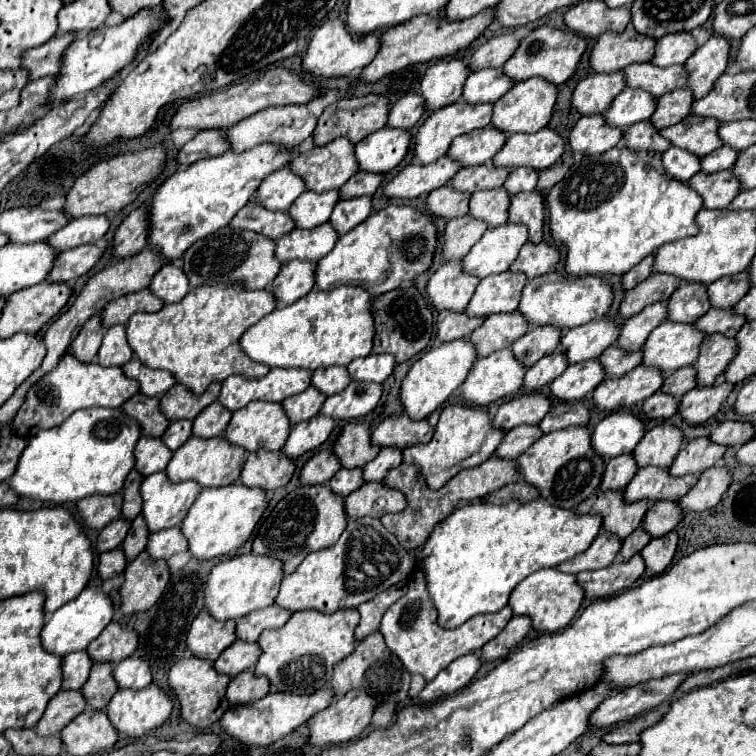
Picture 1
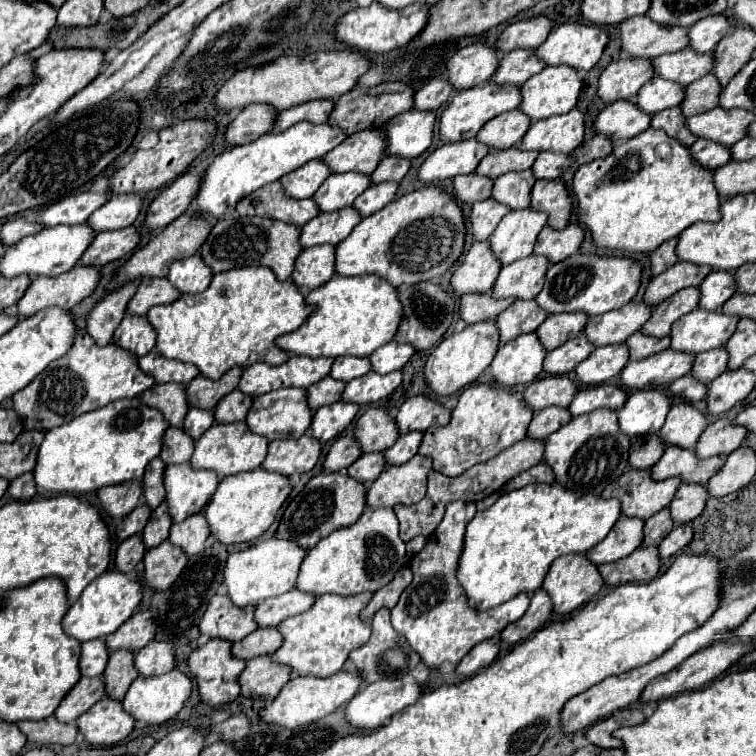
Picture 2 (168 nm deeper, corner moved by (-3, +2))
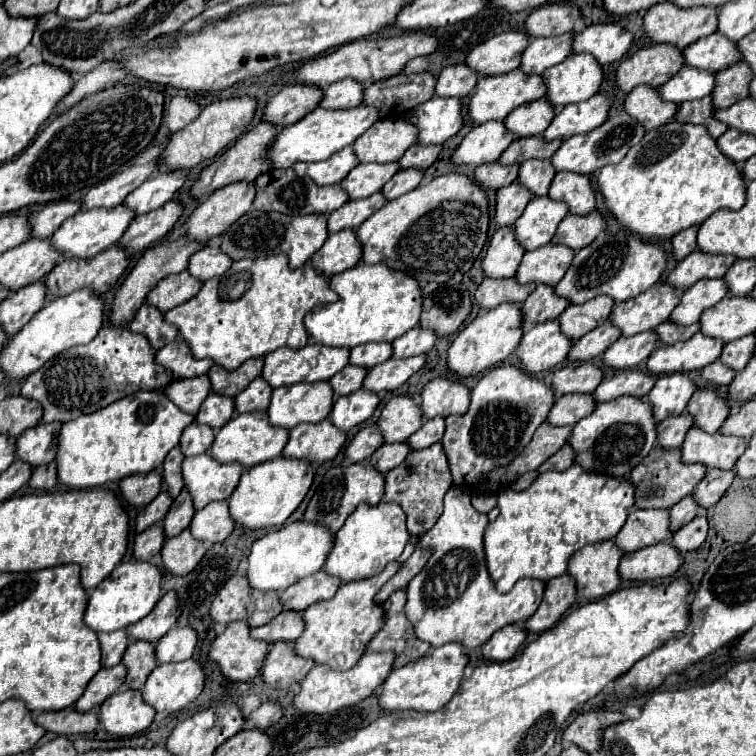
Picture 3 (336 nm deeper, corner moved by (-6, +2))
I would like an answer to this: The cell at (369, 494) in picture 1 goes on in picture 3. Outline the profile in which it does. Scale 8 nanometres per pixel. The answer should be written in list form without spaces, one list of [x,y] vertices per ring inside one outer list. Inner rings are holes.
[[[437,442],[425,450],[409,452],[403,464],[399,464],[397,468],[385,474],[383,500],[397,502],[407,514],[409,534],[419,536],[423,534],[423,530],[429,530],[437,522],[443,510],[443,496],[449,488],[451,488],[451,474],[447,468],[447,458],[445,458],[445,452],[441,450],[441,444]]]

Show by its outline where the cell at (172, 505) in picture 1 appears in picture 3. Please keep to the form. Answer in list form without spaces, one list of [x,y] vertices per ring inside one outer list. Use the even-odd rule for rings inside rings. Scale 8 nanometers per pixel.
[[[199,454],[183,460],[183,482],[193,496],[195,510],[205,508],[209,502],[229,500],[231,490],[241,478],[243,466],[225,466],[213,462],[209,454]]]

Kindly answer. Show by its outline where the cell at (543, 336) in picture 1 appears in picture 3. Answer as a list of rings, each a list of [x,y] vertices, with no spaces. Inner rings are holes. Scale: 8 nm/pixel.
[[[597,296],[593,298],[593,302],[585,302],[581,306],[569,306],[559,316],[561,332],[565,332],[567,338],[577,340],[585,332],[591,332],[593,328],[597,328],[601,320],[605,322],[611,314],[611,308],[613,308],[613,300],[605,296]]]

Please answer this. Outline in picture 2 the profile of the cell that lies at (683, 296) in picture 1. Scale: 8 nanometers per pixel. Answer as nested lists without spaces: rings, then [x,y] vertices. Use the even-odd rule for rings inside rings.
[[[714,270],[700,284],[700,292],[702,292],[700,308],[704,308],[704,310],[718,310],[718,308],[722,308],[724,302],[736,294],[734,272]]]

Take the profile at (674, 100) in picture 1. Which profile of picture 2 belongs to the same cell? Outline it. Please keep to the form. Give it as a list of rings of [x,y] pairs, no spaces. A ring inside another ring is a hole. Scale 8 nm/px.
[[[710,72],[704,78],[696,80],[694,84],[686,86],[686,98],[680,104],[684,116],[694,116],[708,112],[718,106],[718,94],[722,92],[722,84],[718,78]]]

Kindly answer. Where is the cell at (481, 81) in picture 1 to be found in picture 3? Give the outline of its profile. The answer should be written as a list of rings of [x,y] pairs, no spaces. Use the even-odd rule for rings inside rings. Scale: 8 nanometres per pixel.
[[[573,32],[565,36],[553,38],[533,38],[529,46],[523,50],[519,70],[525,74],[543,74],[547,68],[561,64],[569,54],[569,38]]]

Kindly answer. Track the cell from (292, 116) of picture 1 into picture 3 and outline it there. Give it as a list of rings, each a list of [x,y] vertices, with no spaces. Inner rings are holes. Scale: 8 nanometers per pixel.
[[[345,78],[323,90],[323,98],[319,106],[325,110],[347,110],[359,106],[361,98],[363,98],[361,84],[357,80]]]

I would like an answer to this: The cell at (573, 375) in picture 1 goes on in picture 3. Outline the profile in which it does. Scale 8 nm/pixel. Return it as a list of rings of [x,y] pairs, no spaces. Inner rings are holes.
[[[641,332],[637,336],[619,338],[611,344],[603,354],[603,366],[609,370],[629,370],[647,360],[647,356],[655,350],[657,338],[651,332]]]

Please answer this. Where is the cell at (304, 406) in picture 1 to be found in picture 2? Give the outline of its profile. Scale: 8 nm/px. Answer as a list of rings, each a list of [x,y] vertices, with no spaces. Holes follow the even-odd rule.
[[[324,378],[308,388],[308,404],[312,410],[318,410],[320,406],[334,404],[342,398],[342,390],[346,388],[344,382],[338,382],[334,378]]]

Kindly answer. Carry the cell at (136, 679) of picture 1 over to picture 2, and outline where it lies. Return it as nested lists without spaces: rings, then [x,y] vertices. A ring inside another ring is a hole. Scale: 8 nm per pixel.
[[[152,640],[136,654],[134,662],[142,676],[158,676],[174,668],[174,656],[176,656],[176,650],[172,642]]]

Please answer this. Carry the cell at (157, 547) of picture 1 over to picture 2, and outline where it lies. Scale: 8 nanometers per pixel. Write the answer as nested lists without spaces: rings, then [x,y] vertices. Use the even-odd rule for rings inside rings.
[[[198,512],[180,524],[172,524],[168,540],[180,546],[188,556],[194,556],[204,550],[204,542],[208,540],[208,536],[210,526],[206,526],[206,516],[204,512]]]

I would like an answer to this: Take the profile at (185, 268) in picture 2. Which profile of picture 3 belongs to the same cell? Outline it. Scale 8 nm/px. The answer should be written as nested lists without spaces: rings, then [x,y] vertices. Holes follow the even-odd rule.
[[[203,246],[201,250],[197,250],[191,258],[189,258],[189,266],[187,266],[187,272],[205,282],[205,280],[211,280],[211,278],[217,278],[217,276],[223,276],[229,266],[233,262],[229,258],[225,258],[225,254],[221,252],[219,246]]]

